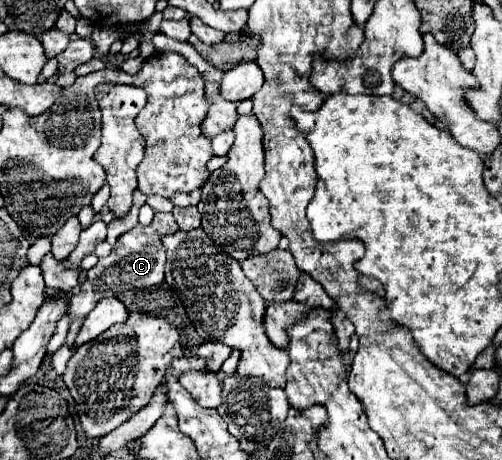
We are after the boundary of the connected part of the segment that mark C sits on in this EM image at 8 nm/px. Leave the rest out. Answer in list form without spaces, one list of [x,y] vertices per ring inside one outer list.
[[[155,213],[151,225],[137,225],[131,231],[123,233],[117,243],[113,245],[113,251],[107,257],[101,257],[99,263],[87,271],[87,277],[81,285],[81,293],[69,299],[69,333],[67,333],[67,345],[71,351],[75,351],[75,335],[85,319],[85,315],[95,307],[95,303],[103,297],[115,297],[129,289],[147,289],[163,283],[163,269],[165,269],[165,249],[161,245],[161,237],[167,233],[175,233],[179,227],[171,213]]]

